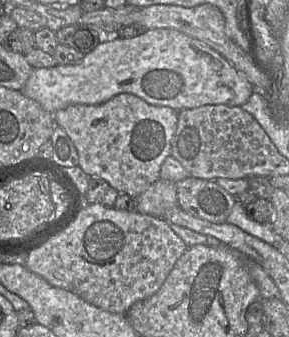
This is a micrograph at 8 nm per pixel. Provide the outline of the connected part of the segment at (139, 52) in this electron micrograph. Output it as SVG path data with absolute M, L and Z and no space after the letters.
M155 28L147 29L136 37L99 43L78 64L34 68L21 92L51 114L74 104L102 104L121 93L131 93L151 105L168 106L180 111L216 104L241 106L254 92L254 86L226 58L202 41L175 29Z

